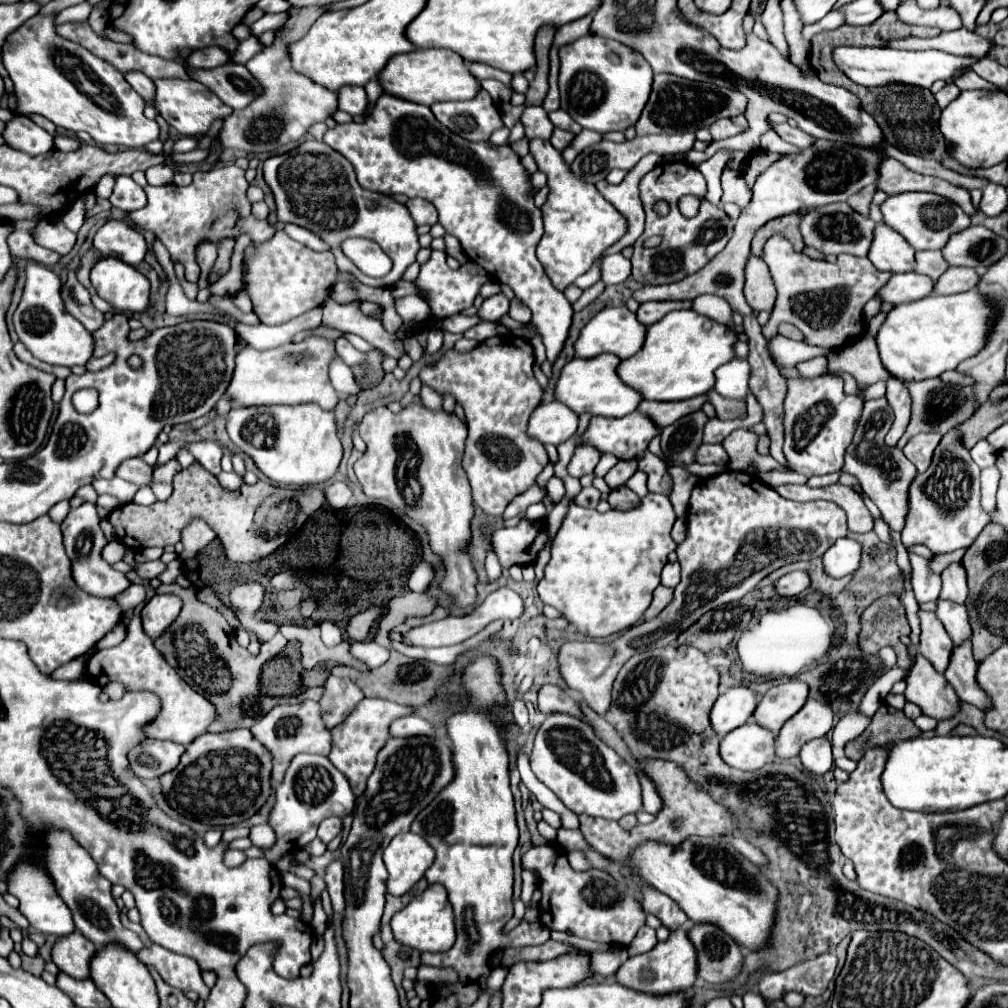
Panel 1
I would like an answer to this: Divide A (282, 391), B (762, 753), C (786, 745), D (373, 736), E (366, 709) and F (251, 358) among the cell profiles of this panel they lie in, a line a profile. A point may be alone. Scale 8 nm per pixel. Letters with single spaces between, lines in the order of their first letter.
A F
B
C
D E

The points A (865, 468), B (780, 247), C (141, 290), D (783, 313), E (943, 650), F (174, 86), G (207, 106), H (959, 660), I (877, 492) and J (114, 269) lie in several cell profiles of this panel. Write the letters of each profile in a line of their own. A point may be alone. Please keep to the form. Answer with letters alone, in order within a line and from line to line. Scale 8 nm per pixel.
A I
B D
C J
E
F G
H

